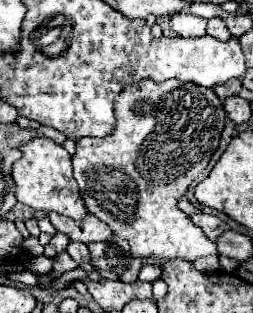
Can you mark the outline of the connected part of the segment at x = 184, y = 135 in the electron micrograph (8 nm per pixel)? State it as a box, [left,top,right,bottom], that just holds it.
[72,79,226,263]

